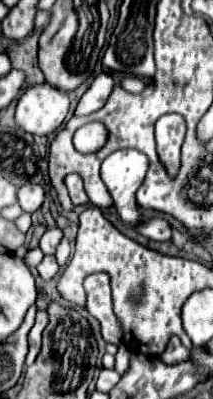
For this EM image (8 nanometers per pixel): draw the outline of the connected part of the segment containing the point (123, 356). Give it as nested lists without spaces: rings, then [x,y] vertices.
[[[118,345],[118,351],[116,353],[116,365],[114,365],[114,369],[120,373],[120,375],[124,375],[124,371],[128,369],[131,351],[126,349],[124,345]]]

